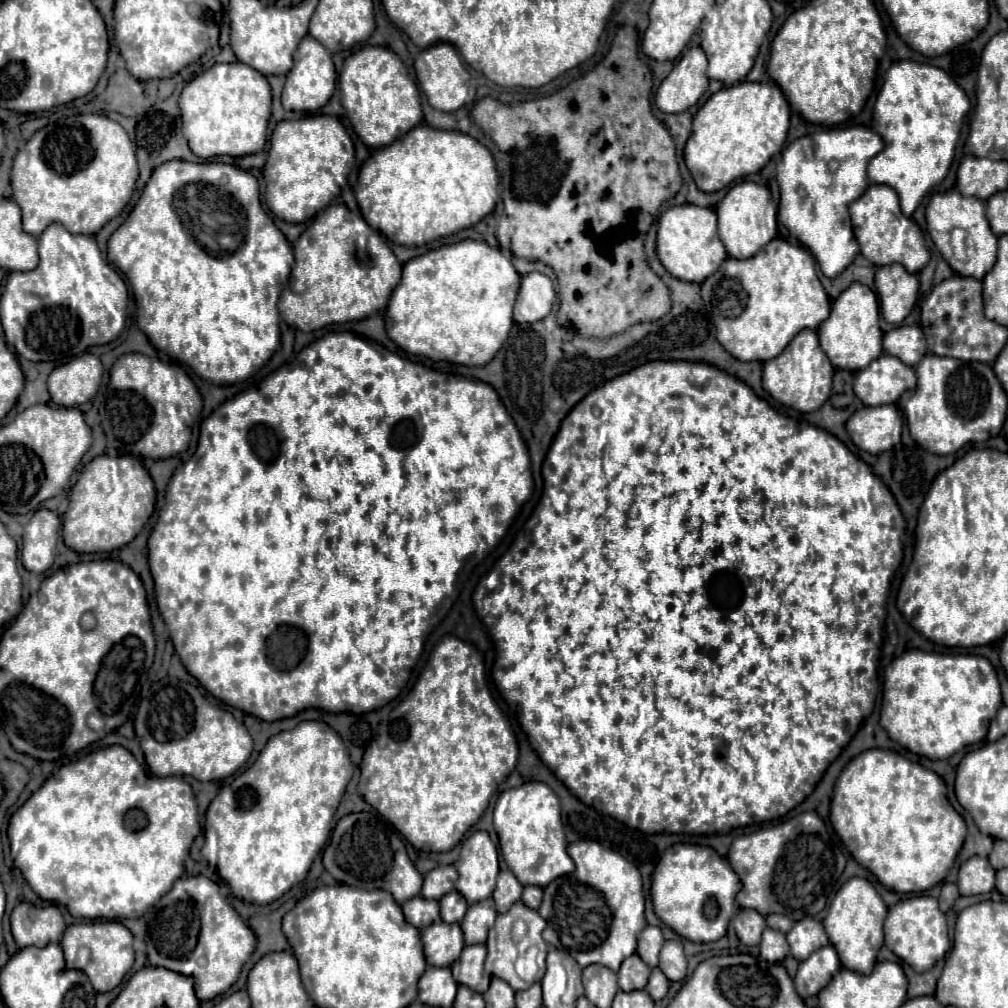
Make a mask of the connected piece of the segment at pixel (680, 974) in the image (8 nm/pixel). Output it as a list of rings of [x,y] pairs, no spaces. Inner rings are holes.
[[[665,941],[661,949],[659,969],[669,981],[681,981],[687,975],[687,957],[681,941]]]

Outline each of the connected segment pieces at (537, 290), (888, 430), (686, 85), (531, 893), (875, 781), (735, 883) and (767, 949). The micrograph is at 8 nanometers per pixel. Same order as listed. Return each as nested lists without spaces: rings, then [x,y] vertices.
[[[529,273],[521,281],[513,319],[517,323],[535,323],[547,317],[555,303],[555,289],[547,275]]]
[[[895,405],[863,407],[851,415],[845,427],[851,441],[861,451],[879,455],[883,451],[889,451],[901,441],[903,415],[901,411],[897,413]]]
[[[701,47],[689,49],[659,85],[655,93],[655,105],[663,113],[681,113],[693,107],[709,87],[705,67],[707,59]]]
[[[529,885],[529,887],[523,889],[523,903],[525,903],[527,907],[531,907],[531,909],[539,909],[541,899],[543,899],[543,889],[541,889],[541,887],[533,887],[533,885]]]
[[[867,749],[841,771],[830,821],[853,859],[895,893],[921,893],[941,883],[967,835],[963,817],[945,797],[943,779],[887,749]]]
[[[677,843],[671,845],[661,861],[657,863],[653,871],[653,883],[651,883],[651,899],[653,899],[653,909],[655,915],[671,927],[677,935],[693,941],[693,943],[711,943],[719,941],[727,933],[727,925],[731,915],[735,913],[735,895],[741,891],[741,879],[737,873],[729,867],[727,859],[719,857],[711,847],[701,847],[701,845],[687,845],[687,843]]]
[[[767,927],[761,941],[761,959],[765,959],[767,963],[781,963],[787,953],[789,953],[789,943],[785,935],[781,931],[773,931]]]

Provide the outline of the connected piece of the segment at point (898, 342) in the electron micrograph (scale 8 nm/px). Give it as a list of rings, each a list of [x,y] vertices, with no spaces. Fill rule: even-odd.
[[[903,325],[903,327],[891,329],[889,333],[885,333],[883,349],[889,355],[899,357],[905,365],[913,367],[915,363],[919,363],[921,355],[927,353],[927,343],[925,343],[925,335],[919,327]]]

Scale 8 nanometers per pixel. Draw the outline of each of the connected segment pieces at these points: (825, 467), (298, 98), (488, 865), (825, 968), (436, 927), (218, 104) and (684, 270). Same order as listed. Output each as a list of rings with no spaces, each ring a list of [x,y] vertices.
[[[651,361],[591,391],[563,419],[561,429],[543,461],[543,479],[545,479],[545,485],[543,485],[541,500],[523,527],[524,531],[531,531],[531,541],[527,549],[524,551],[513,546],[496,562],[499,563],[499,573],[511,573],[513,561],[519,563],[519,571],[513,577],[507,575],[505,581],[495,581],[497,585],[493,583],[491,587],[493,605],[489,609],[489,615],[485,617],[485,627],[489,629],[497,647],[497,657],[493,663],[493,681],[495,685],[499,685],[499,693],[503,695],[503,699],[507,703],[517,705],[519,723],[527,733],[527,737],[531,735],[531,747],[537,751],[541,761],[543,763],[547,761],[547,767],[551,767],[557,779],[561,779],[567,785],[567,789],[587,807],[593,807],[603,815],[611,815],[621,823],[625,823],[627,827],[639,829],[643,833],[695,833],[695,835],[727,833],[737,827],[779,819],[785,813],[789,813],[793,807],[797,807],[815,789],[825,769],[839,757],[843,747],[851,741],[851,737],[861,727],[863,719],[871,715],[877,699],[879,681],[877,681],[875,669],[877,669],[877,659],[881,649],[885,597],[889,593],[891,575],[903,559],[901,535],[905,531],[905,519],[901,515],[901,509],[897,507],[885,483],[879,483],[879,477],[873,473],[873,469],[867,463],[863,463],[859,457],[855,457],[835,435],[815,425],[799,423],[799,421],[793,421],[791,417],[777,413],[767,405],[767,401],[759,399],[753,393],[753,389],[747,387],[737,377],[727,375],[725,371],[713,365],[691,363],[691,361]]]
[[[307,35],[295,55],[295,65],[293,69],[287,73],[287,81],[285,81],[285,89],[283,89],[283,107],[287,111],[305,111],[305,113],[313,113],[317,109],[321,109],[333,95],[335,91],[335,83],[337,83],[337,73],[331,61],[331,53],[311,35]]]
[[[475,831],[463,841],[455,867],[459,873],[455,889],[465,895],[469,905],[491,897],[499,873],[499,855],[487,831]]]
[[[831,945],[821,947],[821,951],[815,951],[807,961],[799,965],[799,971],[795,975],[795,989],[801,999],[813,997],[821,989],[825,989],[839,969],[841,963],[837,959],[837,951],[833,951]]]
[[[433,923],[421,931],[425,959],[433,967],[449,967],[455,959],[459,959],[465,943],[461,935],[461,927],[457,923]]]
[[[241,61],[217,63],[189,81],[181,91],[179,107],[183,135],[191,151],[201,159],[215,155],[245,157],[265,147],[271,117],[271,87],[259,71]]]
[[[689,203],[667,209],[659,217],[657,257],[673,277],[689,283],[703,283],[727,259],[725,245],[717,237],[715,211],[709,207],[699,207]]]

